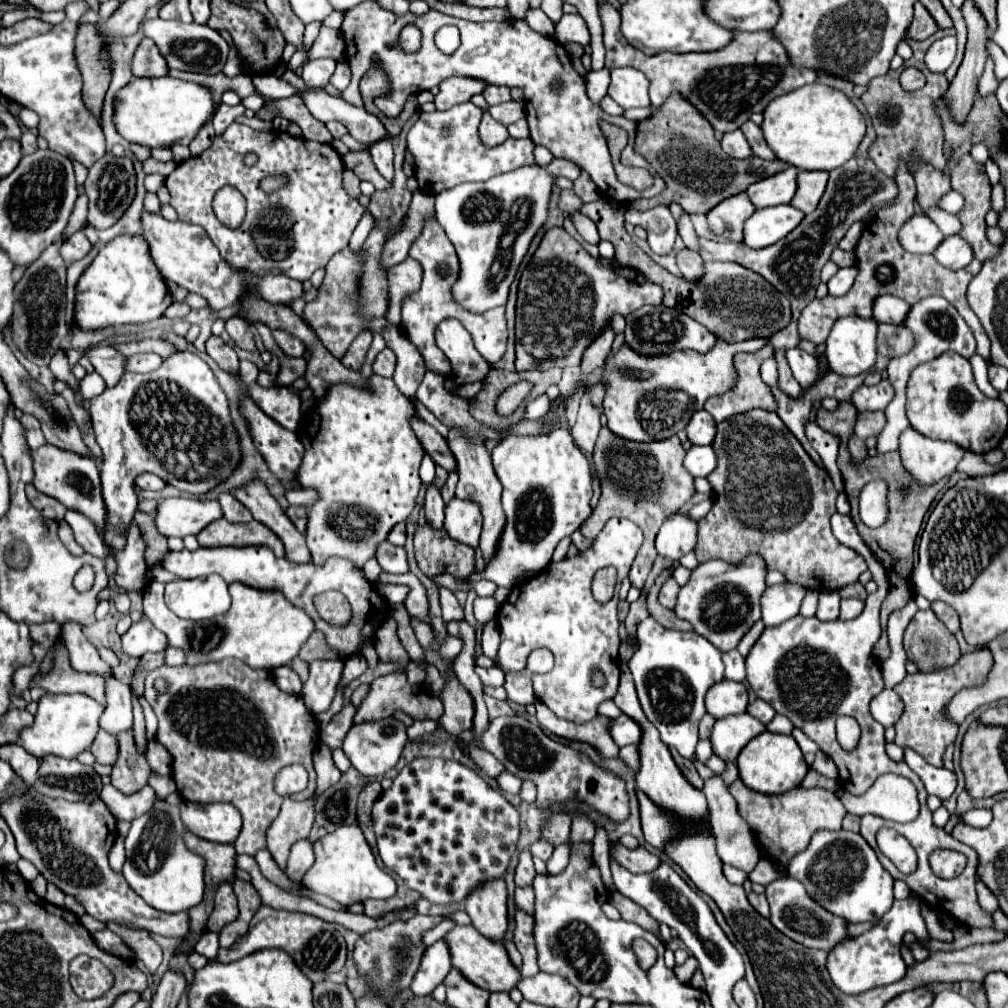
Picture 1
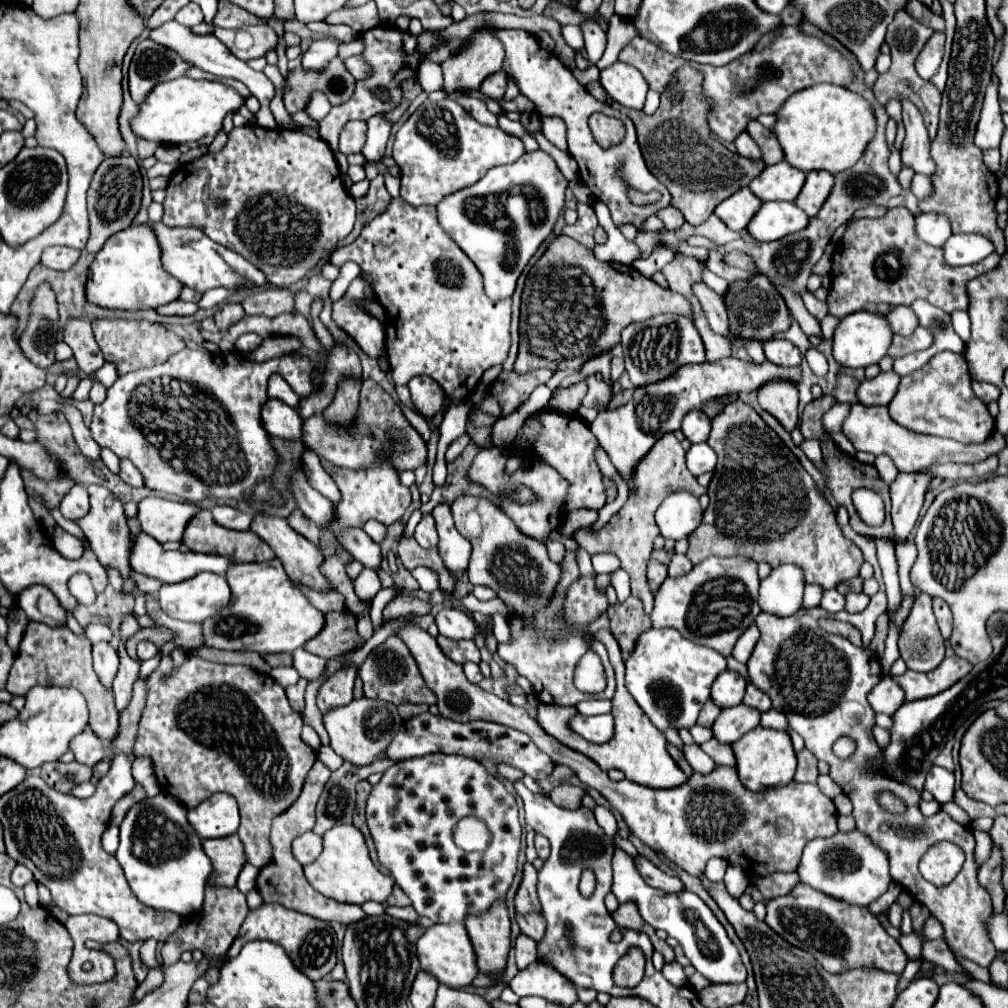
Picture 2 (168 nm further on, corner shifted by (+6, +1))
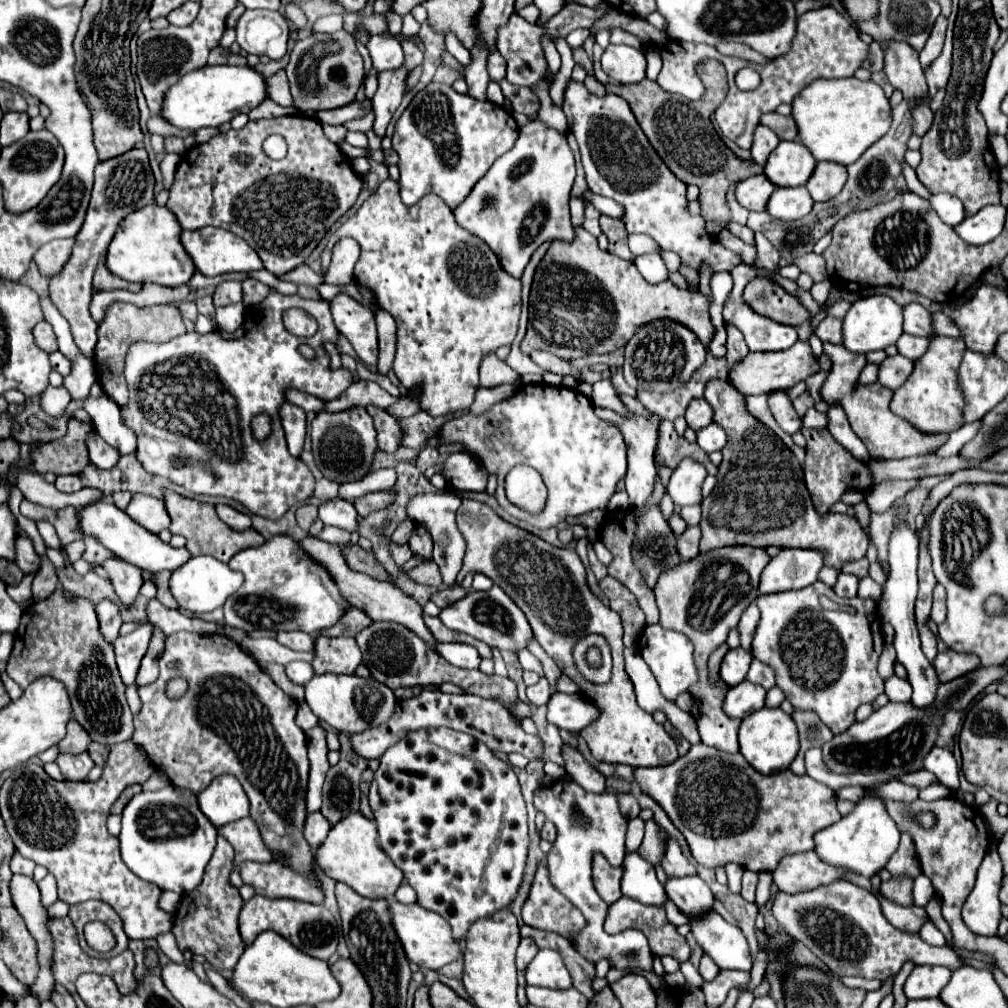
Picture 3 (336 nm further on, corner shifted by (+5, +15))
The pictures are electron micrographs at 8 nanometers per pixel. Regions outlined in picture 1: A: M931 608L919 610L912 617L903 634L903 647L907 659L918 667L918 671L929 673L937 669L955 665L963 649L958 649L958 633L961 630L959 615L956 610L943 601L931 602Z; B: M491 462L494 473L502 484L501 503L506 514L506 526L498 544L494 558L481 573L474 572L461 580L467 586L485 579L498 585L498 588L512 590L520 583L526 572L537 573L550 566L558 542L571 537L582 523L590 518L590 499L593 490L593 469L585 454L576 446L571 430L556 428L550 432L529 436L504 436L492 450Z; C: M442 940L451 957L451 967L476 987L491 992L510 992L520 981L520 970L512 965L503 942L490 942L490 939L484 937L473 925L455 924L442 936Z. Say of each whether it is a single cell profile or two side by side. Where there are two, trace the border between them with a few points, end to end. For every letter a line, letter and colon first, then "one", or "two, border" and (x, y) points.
A: two, border (931, 608), (937, 618), (957, 635)
B: one
C: one

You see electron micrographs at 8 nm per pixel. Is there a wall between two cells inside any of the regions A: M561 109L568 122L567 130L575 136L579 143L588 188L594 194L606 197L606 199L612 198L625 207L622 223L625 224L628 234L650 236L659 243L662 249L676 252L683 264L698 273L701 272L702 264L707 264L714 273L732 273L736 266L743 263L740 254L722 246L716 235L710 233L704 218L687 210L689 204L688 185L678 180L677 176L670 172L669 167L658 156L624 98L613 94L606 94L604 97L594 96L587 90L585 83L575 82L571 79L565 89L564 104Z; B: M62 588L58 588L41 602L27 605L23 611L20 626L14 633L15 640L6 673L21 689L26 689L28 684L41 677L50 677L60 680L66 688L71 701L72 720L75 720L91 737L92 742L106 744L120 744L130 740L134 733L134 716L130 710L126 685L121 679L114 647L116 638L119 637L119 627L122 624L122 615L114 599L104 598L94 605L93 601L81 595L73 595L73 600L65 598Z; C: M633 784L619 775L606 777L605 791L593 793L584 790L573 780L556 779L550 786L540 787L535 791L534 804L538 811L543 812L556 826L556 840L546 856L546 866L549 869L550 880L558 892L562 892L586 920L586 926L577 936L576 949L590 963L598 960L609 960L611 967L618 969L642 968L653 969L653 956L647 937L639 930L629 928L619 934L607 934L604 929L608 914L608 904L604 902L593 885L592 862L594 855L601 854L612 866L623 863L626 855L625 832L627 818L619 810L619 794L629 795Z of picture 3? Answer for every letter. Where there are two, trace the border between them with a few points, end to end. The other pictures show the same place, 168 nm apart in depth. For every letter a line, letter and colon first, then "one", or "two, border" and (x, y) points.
A: one
B: two, border (96, 605), (95, 610), (99, 631), (112, 644)
C: one

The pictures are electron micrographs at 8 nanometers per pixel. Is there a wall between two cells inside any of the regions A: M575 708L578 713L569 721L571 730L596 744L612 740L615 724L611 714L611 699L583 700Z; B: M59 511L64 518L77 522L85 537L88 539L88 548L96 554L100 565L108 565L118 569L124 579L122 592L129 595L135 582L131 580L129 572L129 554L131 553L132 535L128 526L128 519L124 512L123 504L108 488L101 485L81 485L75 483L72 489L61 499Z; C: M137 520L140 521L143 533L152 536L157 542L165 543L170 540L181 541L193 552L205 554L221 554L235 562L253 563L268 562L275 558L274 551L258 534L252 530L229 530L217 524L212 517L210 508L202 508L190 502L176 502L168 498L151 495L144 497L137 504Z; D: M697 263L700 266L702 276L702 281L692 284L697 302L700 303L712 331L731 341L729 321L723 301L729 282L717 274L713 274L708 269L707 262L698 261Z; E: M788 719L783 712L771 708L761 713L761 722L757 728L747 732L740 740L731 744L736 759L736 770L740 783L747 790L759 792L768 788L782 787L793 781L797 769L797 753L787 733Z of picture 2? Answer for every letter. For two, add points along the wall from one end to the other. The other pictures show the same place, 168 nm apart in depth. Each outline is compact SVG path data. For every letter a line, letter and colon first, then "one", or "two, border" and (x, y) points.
A: two, border (578, 713), (588, 716), (610, 713)
B: two, border (86, 486), (88, 511), (77, 522)
C: two, border (204, 508), (191, 518), (183, 531), (181, 540)
D: two, border (702, 281), (710, 286), (722, 299)
E: two, border (760, 725), (773, 728), (786, 731)

